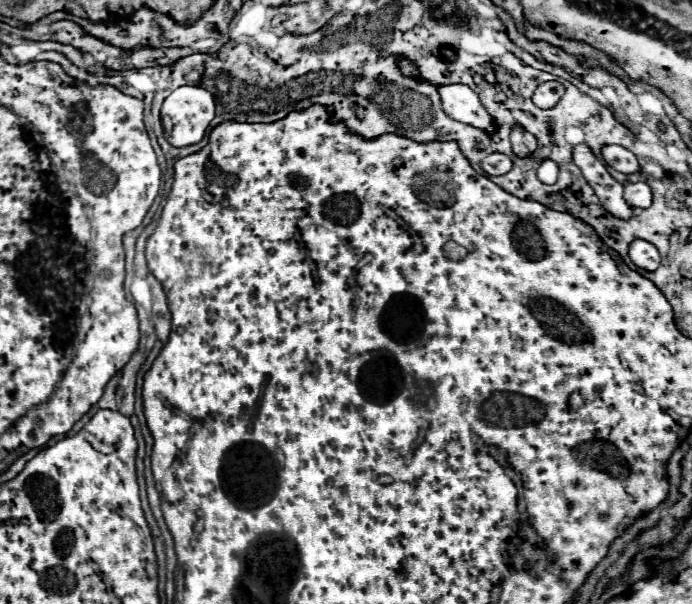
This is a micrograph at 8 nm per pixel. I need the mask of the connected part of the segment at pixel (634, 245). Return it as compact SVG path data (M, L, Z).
M634 239L630 243L628 255L636 267L646 269L646 271L654 271L661 263L661 255L656 247L642 239Z

